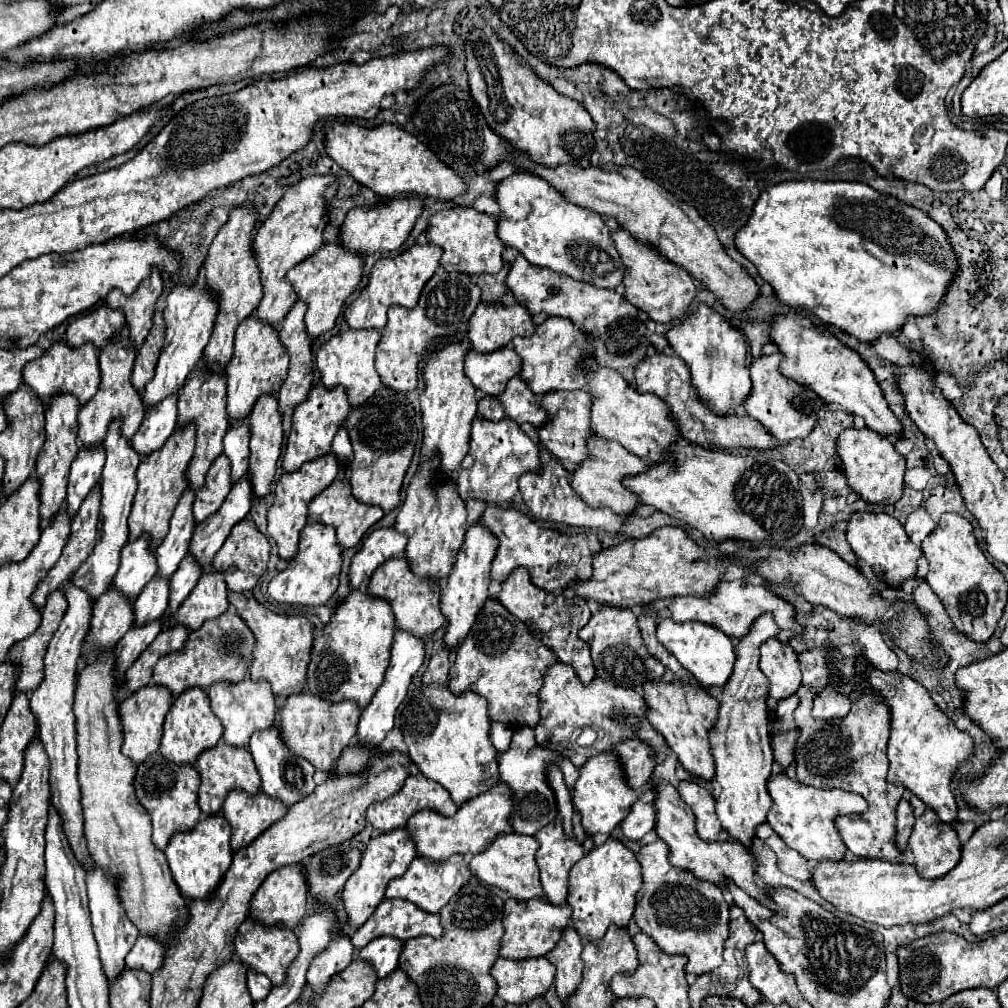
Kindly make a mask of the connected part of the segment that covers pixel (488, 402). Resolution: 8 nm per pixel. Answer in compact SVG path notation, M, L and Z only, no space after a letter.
M482 396L478 400L478 414L484 416L486 420L492 420L492 422L498 422L498 420L502 420L506 416L504 410L502 410L502 404L494 402L490 396Z

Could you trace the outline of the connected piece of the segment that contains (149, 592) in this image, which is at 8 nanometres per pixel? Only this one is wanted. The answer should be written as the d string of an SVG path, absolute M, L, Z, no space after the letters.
M152 578L142 590L142 594L134 602L134 624L146 624L162 616L162 610L166 610L166 598L170 596L170 586L162 582L162 578Z

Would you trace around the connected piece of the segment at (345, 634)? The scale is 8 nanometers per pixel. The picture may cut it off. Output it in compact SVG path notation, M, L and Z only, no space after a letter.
M352 590L336 608L322 634L314 638L312 662L308 666L308 690L324 700L356 700L364 708L388 668L394 636L394 614L384 598L374 598L364 590Z

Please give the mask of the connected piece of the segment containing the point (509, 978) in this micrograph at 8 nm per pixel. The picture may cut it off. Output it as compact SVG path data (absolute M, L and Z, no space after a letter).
M544 956L526 958L526 962L498 958L490 970L498 982L498 996L508 1004L526 1004L536 996L544 996L554 982L554 972Z

